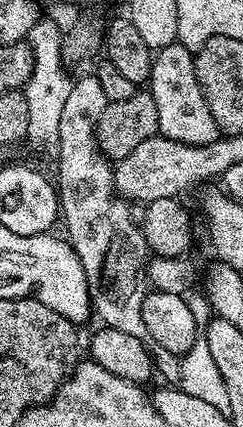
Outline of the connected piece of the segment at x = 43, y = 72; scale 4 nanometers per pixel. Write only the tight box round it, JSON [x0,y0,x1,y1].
[24,16,74,148]

